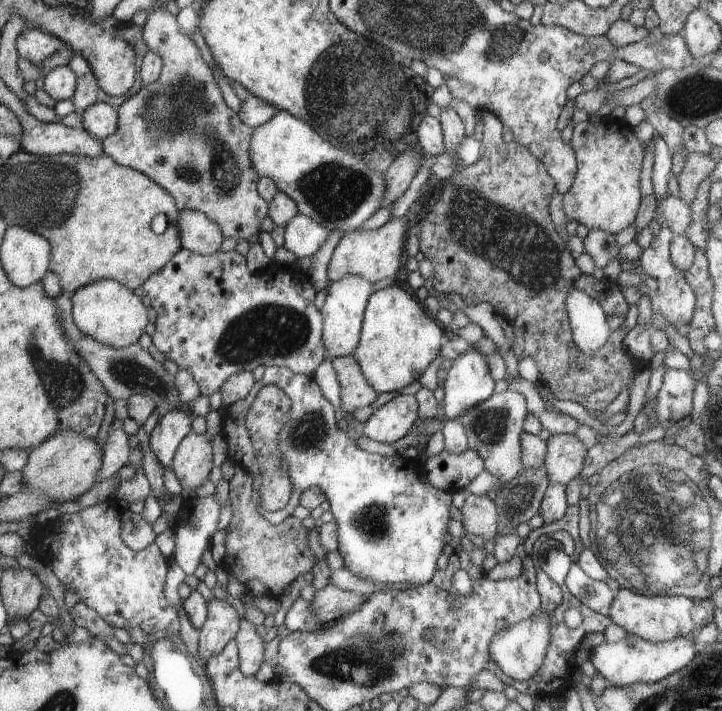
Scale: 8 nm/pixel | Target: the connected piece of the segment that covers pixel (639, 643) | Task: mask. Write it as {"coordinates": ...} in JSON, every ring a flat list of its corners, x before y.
{"coordinates":[[692,636,676,637,672,641,653,643,640,637,631,643,627,638,615,643,602,643,592,647,590,662,594,664,597,672,602,675,606,682,614,686,630,686,636,683,655,683,672,673,688,665,693,660,698,650,692,642]]}

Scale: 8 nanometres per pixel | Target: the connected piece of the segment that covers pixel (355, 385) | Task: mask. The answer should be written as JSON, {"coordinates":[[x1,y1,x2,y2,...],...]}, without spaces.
{"coordinates":[[353,355,331,359,341,388,341,409,345,413,354,412,357,408,370,406,378,392,365,378,361,365]]}

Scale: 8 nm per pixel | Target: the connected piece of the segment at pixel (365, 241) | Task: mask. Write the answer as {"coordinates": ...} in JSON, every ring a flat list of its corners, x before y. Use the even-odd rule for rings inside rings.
{"coordinates":[[399,217,384,223,378,229,363,231,354,229,348,231,336,245,328,263,328,278,332,282,342,280,351,275,359,276,371,283,395,276,398,268,402,266,402,246,404,246,404,234,409,220,407,217]]}

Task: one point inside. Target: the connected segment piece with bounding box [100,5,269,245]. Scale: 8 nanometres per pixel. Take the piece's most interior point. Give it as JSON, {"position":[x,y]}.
{"position":[177,130]}

